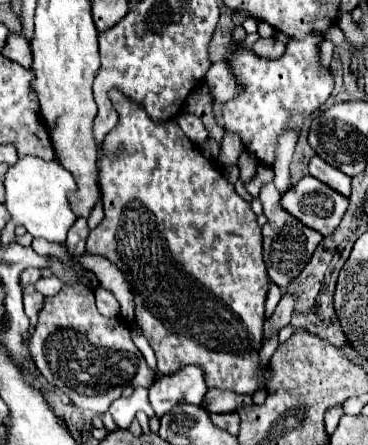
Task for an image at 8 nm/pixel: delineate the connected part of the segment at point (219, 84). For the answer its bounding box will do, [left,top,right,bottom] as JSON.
[205,60,243,102]

